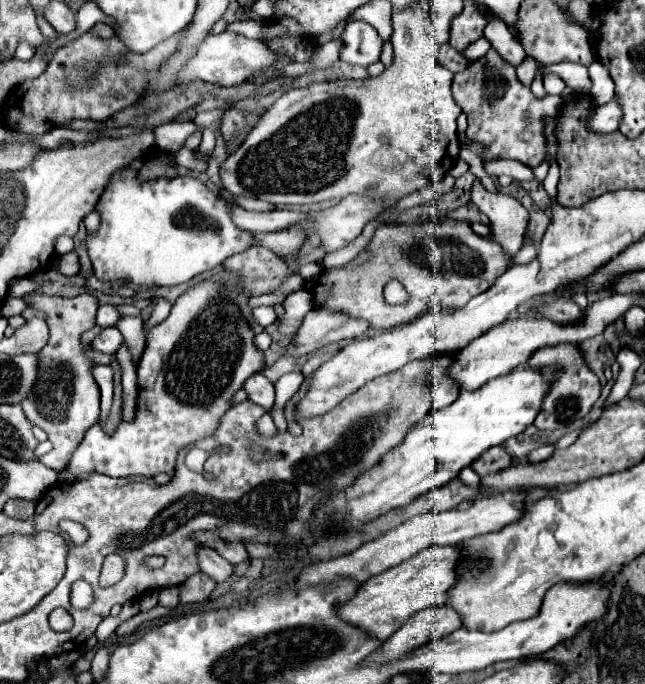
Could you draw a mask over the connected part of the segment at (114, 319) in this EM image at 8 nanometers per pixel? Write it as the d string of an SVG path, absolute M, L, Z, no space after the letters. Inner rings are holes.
M100 306L98 308L98 318L96 324L106 328L106 326L114 326L120 319L120 310L116 306Z

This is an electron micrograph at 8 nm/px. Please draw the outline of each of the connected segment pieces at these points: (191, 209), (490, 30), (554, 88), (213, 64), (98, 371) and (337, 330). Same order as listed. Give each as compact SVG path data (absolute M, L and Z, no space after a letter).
M122 168L104 188L96 208L100 212L100 228L94 236L86 238L88 254L92 260L94 276L104 282L132 282L138 286L176 286L188 282L190 278L220 266L226 258L242 254L252 246L264 246L276 256L290 260L298 254L304 244L304 230L296 224L274 230L274 232L248 232L234 224L230 216L230 202L222 196L210 192L196 178L158 178L144 184L138 184L136 172Z
M488 14L488 16L490 18L484 28L484 36L490 40L492 48L496 48L500 52L500 56L504 56L512 66L520 66L528 58L522 44L518 44L512 38L512 34L508 32L508 26L500 18L496 18L492 14Z
M544 76L544 90L548 94L562 94L562 90L566 88L566 84L558 78L558 76Z
M224 30L220 34L210 34L200 44L198 52L184 66L184 72L180 72L178 84L180 82L192 82L192 80L200 78L204 82L218 84L218 86L238 86L238 84L250 80L252 74L256 74L258 70L272 68L278 60L280 60L280 56L276 52L272 52L262 40L250 40L246 36Z
M94 366L92 368L94 380L100 386L102 392L102 412L100 412L100 420L106 422L108 414L110 414L110 406L112 406L112 368L110 366Z
M324 306L314 308L304 318L296 340L286 346L284 356L304 356L326 344L362 338L368 330L368 320L352 318L340 310L330 310Z

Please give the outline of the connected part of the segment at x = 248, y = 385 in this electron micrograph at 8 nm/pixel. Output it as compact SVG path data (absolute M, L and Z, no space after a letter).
M260 372L250 376L244 382L242 388L246 390L250 402L254 402L254 404L258 404L258 406L262 406L266 410L272 408L272 404L274 404L274 384L268 378L264 378Z

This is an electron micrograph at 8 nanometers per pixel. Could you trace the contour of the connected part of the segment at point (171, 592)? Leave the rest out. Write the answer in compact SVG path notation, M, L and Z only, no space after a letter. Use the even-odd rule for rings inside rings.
M172 586L168 588L164 588L162 592L160 592L160 606L166 606L166 608L174 608L180 602L179 598L179 587Z

